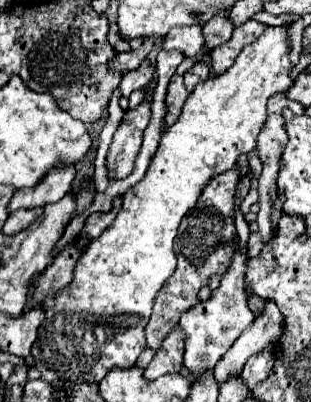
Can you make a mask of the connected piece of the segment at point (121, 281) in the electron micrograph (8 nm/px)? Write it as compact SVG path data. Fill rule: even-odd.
M269 27L265 31L267 33L263 33L255 43L247 45L241 51L227 73L209 77L205 83L199 83L195 87L195 91L185 101L175 125L163 133L145 179L125 193L123 209L115 221L97 239L93 239L85 253L79 257L73 271L73 281L55 297L43 303L45 321L39 327L37 341L31 349L35 369L41 373L43 381L99 383L109 373L109 369L133 367L137 357L147 347L145 325L151 317L155 297L165 281L173 275L177 265L173 239L177 235L181 217L191 207L195 207L199 193L211 181L211 177L231 169L239 155L249 153L257 145L257 135L267 121L267 99L275 93L287 91L293 85L289 79L293 65L289 61L287 29Z

